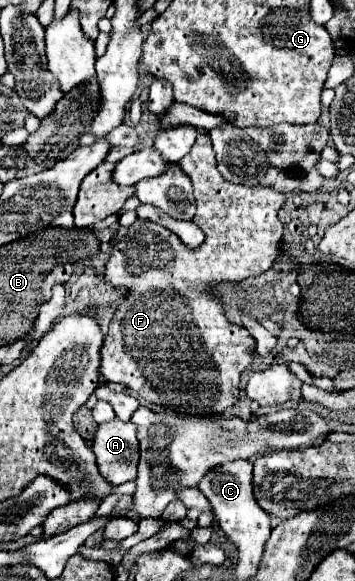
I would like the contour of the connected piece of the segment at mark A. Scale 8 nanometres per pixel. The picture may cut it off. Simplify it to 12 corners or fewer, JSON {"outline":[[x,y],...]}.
{"outline":[[101,423],[93,437],[99,473],[111,485],[135,481],[137,427]]}

